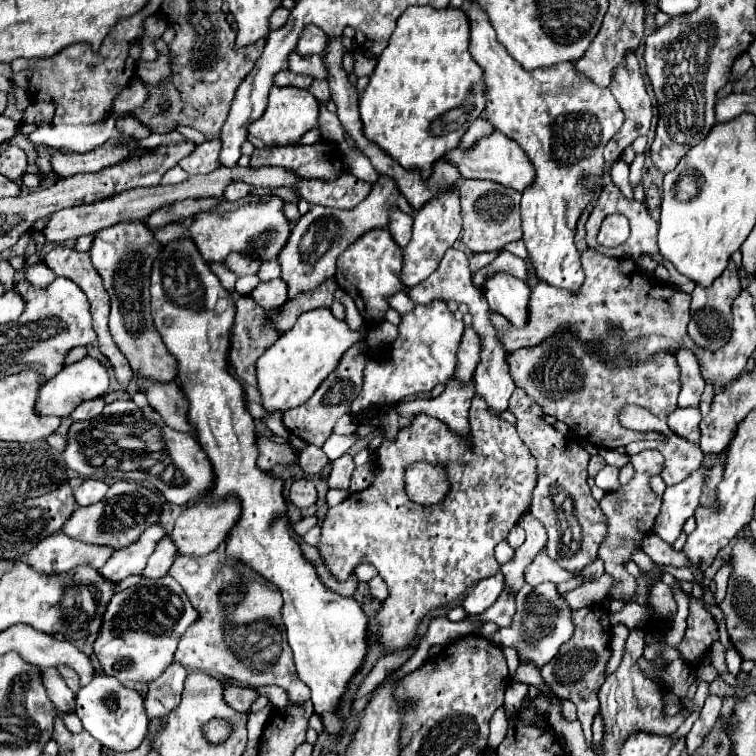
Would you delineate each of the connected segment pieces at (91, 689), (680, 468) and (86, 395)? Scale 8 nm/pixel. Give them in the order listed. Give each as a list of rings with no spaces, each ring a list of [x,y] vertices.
[[[98,672],[88,686],[80,688],[76,696],[76,714],[82,720],[84,730],[88,730],[96,740],[100,740],[102,746],[118,752],[138,748],[148,732],[148,718],[142,696],[136,690],[124,688],[120,680],[110,674]]]
[[[672,430],[662,432],[666,440],[646,440],[646,442],[632,442],[626,446],[626,454],[638,454],[646,448],[654,448],[662,452],[664,456],[664,472],[662,480],[666,486],[674,486],[682,482],[688,474],[692,474],[704,460],[704,452],[700,450],[698,444],[688,442],[684,438],[678,438]]]
[[[86,356],[82,360],[78,360],[76,364],[64,366],[54,378],[50,378],[38,392],[38,412],[40,414],[48,414],[48,416],[60,416],[66,418],[70,412],[74,412],[74,408],[84,402],[84,400],[92,400],[98,396],[104,396],[104,392],[110,386],[110,376],[108,370],[92,356]]]

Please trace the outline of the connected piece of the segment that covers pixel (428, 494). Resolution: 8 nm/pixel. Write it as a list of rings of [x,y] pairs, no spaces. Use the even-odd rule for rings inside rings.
[[[416,462],[406,470],[406,492],[418,504],[438,504],[446,496],[448,476],[442,466]]]

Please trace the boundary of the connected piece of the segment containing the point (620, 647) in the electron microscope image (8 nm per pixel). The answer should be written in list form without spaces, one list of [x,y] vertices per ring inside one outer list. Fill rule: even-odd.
[[[618,624],[612,629],[612,638],[610,642],[612,658],[610,658],[610,662],[608,662],[608,670],[606,670],[608,674],[614,672],[614,670],[618,668],[618,664],[620,664],[620,660],[622,660],[625,649],[626,634],[629,634],[629,629],[626,628],[626,626],[622,626],[622,624]]]

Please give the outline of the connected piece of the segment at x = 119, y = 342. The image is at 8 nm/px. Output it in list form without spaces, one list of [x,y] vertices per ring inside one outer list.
[[[142,222],[116,224],[100,230],[90,248],[92,264],[104,280],[104,288],[110,294],[110,332],[120,352],[130,362],[134,374],[148,376],[158,382],[170,382],[176,376],[176,362],[168,354],[162,338],[150,316],[150,266],[162,246],[154,240],[152,232]]]

